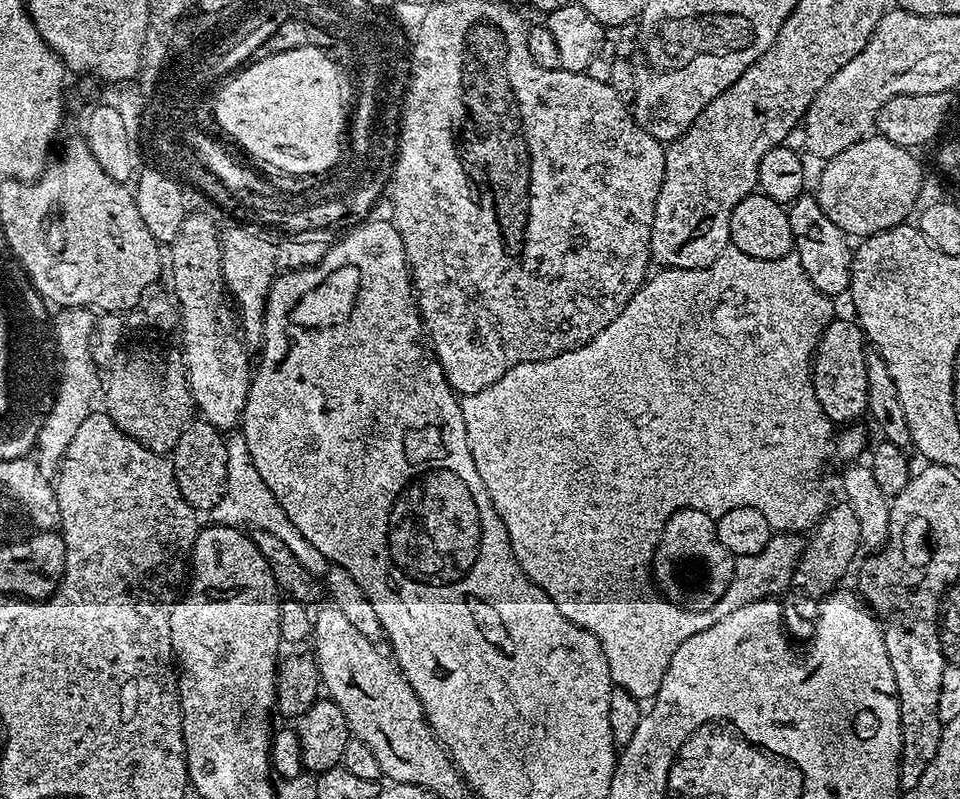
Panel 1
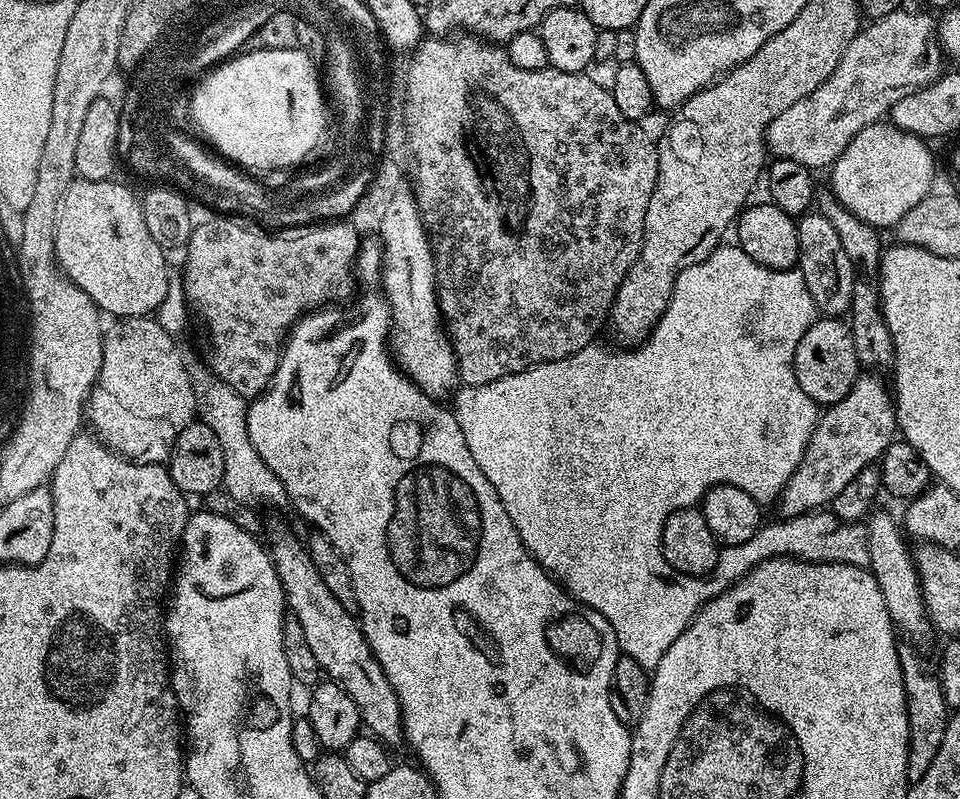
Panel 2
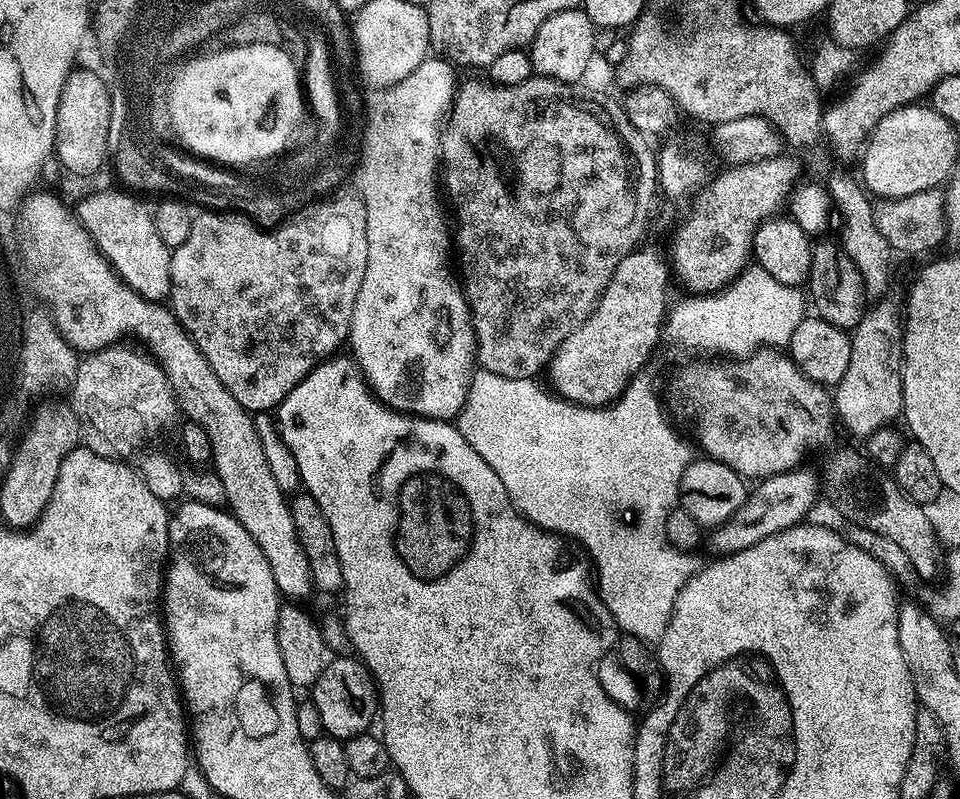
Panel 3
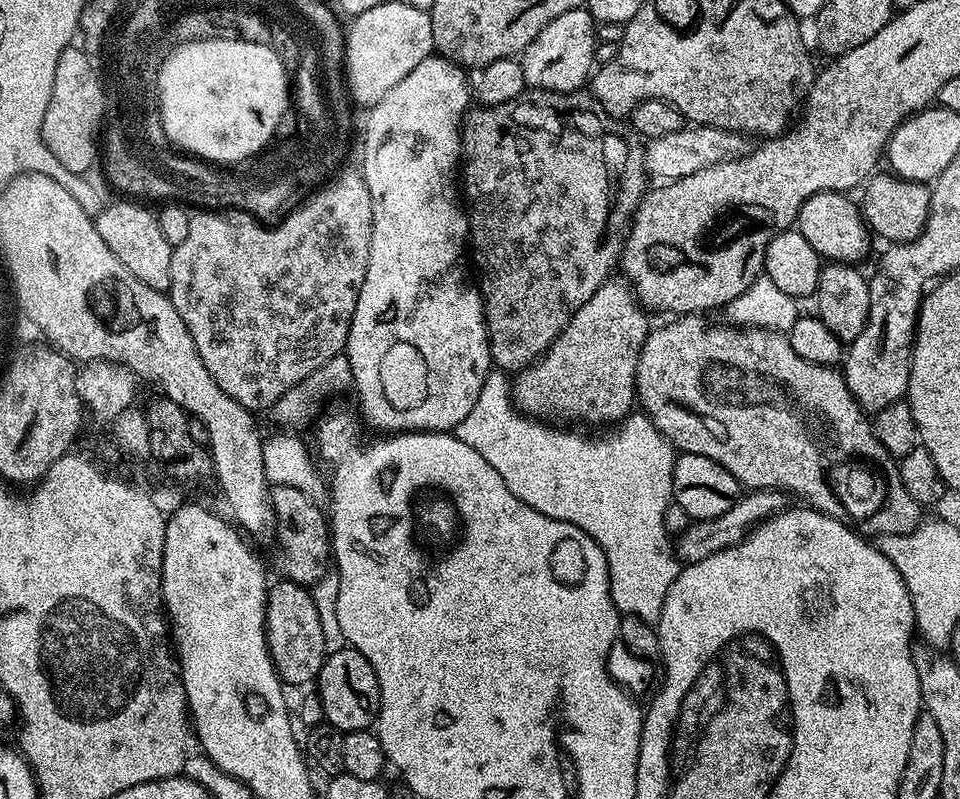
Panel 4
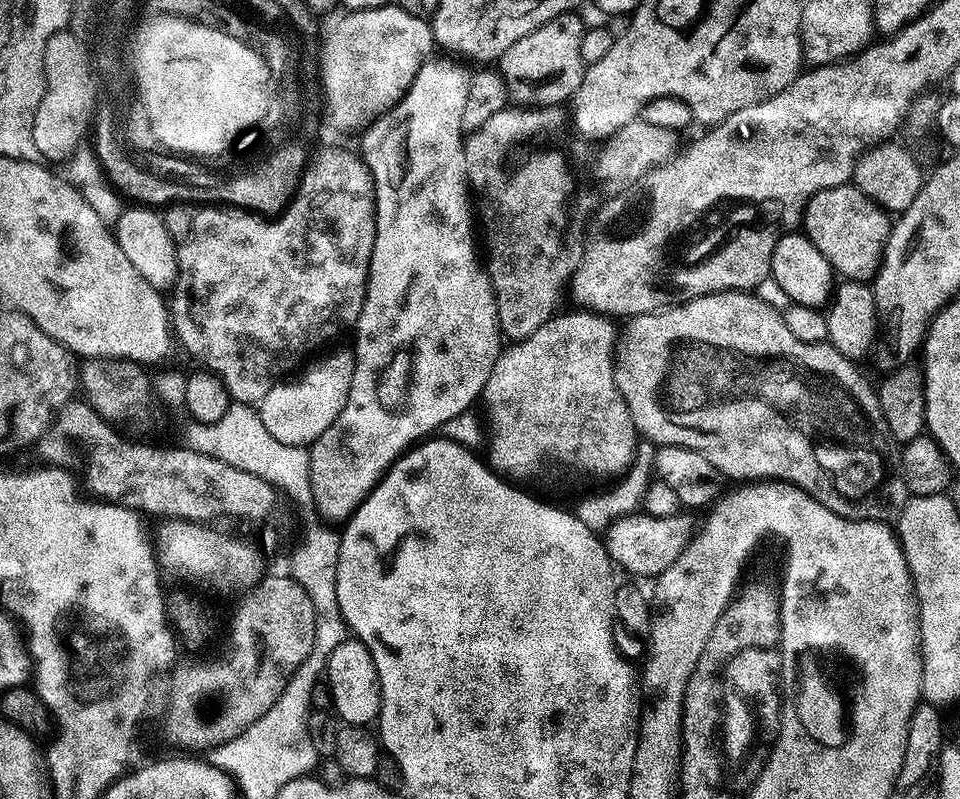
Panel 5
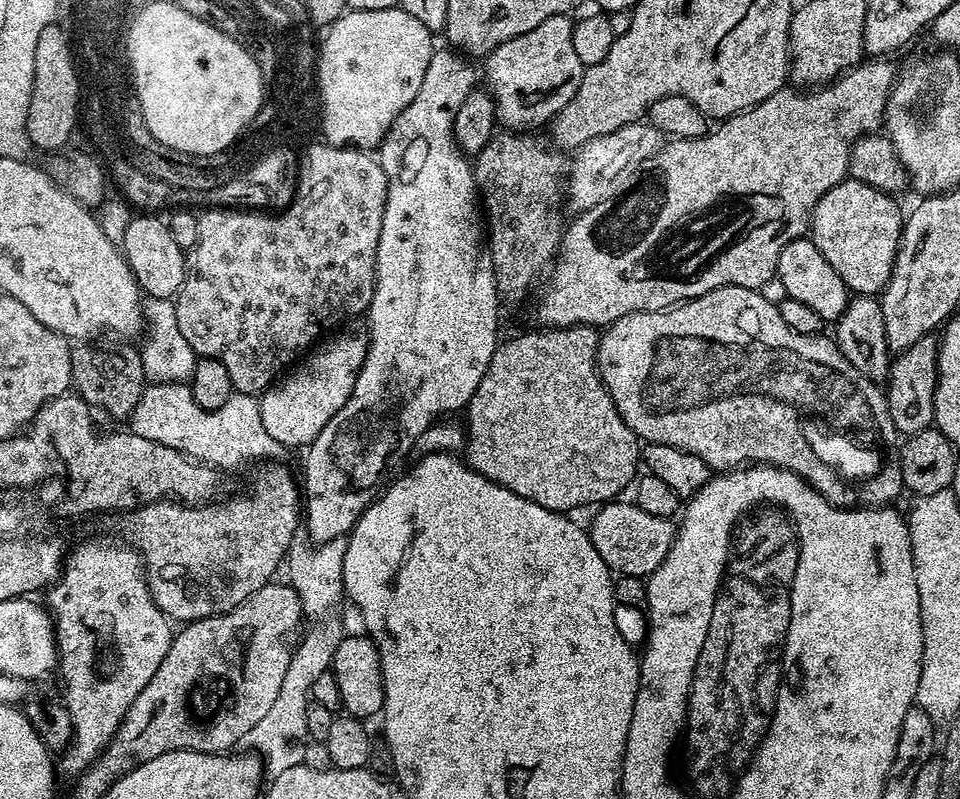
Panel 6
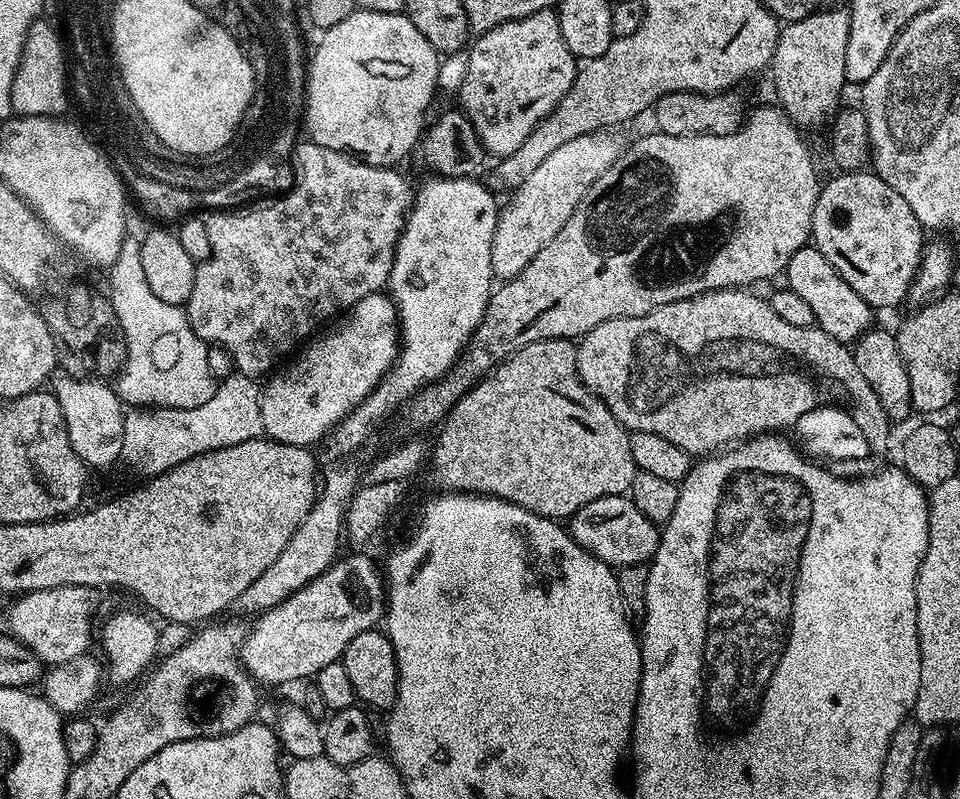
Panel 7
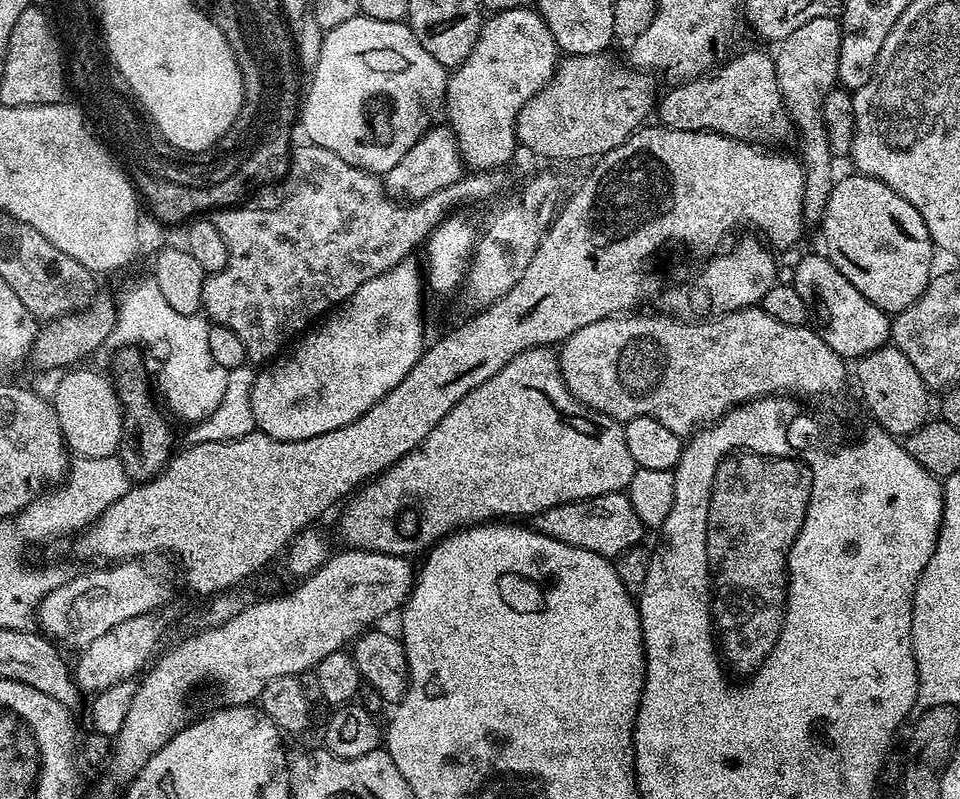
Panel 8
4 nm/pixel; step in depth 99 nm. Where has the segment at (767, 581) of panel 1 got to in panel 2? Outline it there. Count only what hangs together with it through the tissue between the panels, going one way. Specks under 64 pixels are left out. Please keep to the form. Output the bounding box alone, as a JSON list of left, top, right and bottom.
[710,510,868,592]

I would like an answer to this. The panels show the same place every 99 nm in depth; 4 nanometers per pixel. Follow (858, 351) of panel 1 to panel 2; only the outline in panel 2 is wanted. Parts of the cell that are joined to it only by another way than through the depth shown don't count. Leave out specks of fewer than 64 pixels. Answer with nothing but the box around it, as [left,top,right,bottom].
[794,318,861,406]

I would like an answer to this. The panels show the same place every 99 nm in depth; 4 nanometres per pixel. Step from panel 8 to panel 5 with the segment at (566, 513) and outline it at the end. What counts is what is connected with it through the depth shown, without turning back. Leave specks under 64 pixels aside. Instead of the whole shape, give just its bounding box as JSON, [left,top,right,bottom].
[606,510,693,578]

